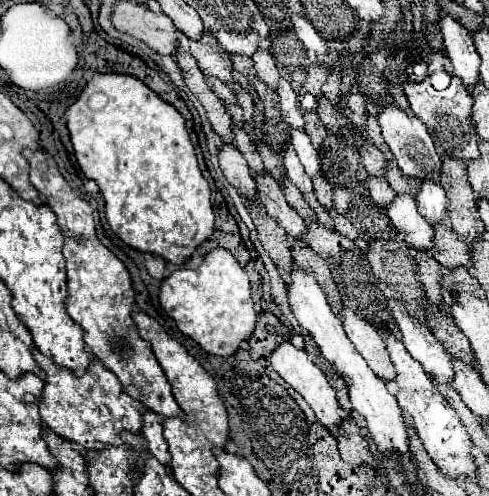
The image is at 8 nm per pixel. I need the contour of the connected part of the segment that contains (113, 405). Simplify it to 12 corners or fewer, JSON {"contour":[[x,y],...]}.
{"contour":[[33,347],[43,423],[85,449],[141,431],[145,407],[91,357],[77,377]]}

